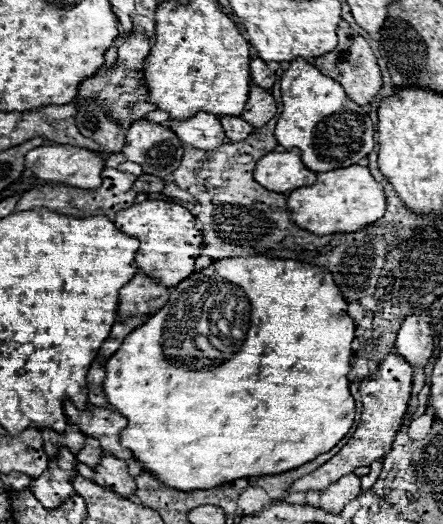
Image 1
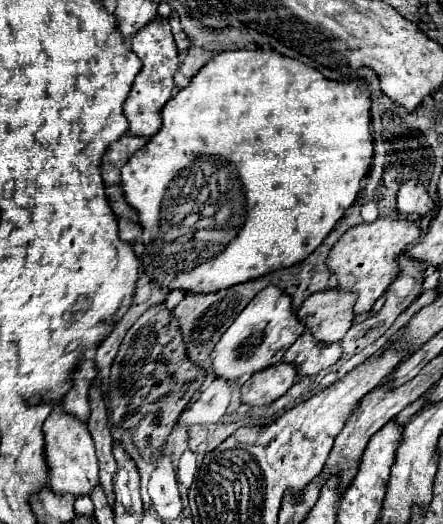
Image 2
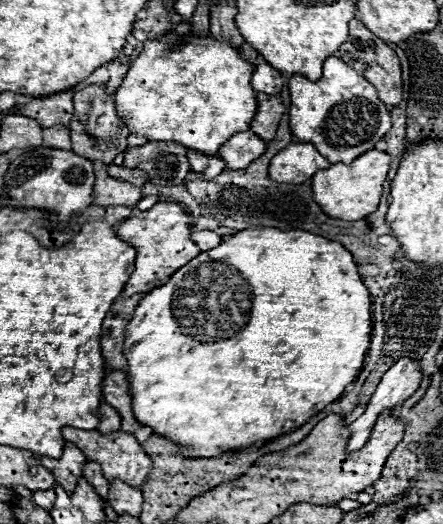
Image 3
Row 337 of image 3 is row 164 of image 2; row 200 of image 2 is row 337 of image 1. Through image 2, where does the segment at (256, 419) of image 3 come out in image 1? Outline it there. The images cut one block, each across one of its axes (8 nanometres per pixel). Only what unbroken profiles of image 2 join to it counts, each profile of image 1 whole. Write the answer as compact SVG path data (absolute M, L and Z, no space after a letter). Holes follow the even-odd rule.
M264 256L224 258L210 264L202 272L188 276L170 294L166 306L156 312L144 326L128 334L120 350L112 354L112 358L108 358L108 362L104 364L106 378L102 382L102 388L108 404L128 418L128 426L120 434L122 446L134 454L134 460L138 460L144 470L148 470L156 480L174 490L210 490L238 478L284 474L332 450L348 434L356 416L356 404L350 396L350 382L346 378L346 374L350 372L350 344L354 340L356 326L354 320L346 314L346 308L348 304L334 284L332 274L328 274L328 270L324 268L310 266L298 260L276 260Z

